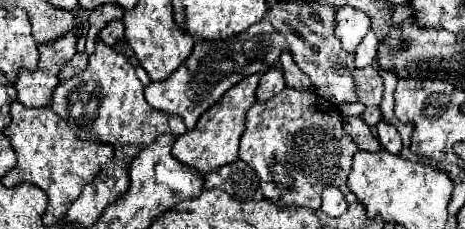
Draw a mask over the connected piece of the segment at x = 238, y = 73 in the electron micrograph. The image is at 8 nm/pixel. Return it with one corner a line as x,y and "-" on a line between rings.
265,19
251,25
247,31
221,39
221,41
197,41
189,59
169,79
161,83
149,83
145,87
145,99
151,107
167,113
181,115
187,129
193,129
201,113
215,105
227,89
253,73
265,73
279,63
279,55
287,51
285,37

